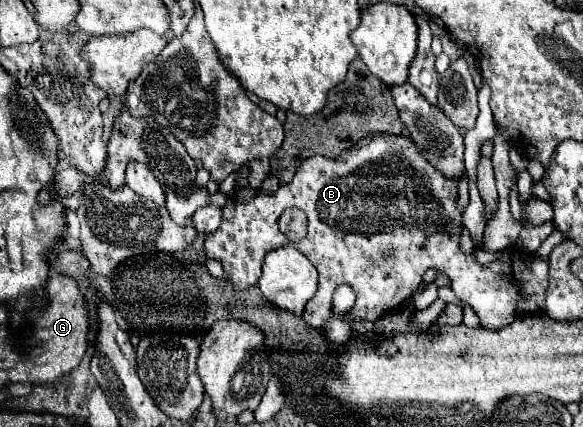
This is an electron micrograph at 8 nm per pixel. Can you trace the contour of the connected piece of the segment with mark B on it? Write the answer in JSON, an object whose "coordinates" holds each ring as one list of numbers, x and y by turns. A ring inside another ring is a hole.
{"coordinates":[[377,133,361,139,353,147,341,151,339,157,323,157,313,155,305,159,295,173,291,183,279,185,275,193,257,193,247,203,227,199,223,205,223,219,215,235,205,239,205,259,217,259,223,265,227,281,237,289,245,291,259,281,261,275,261,261,267,251,283,245,297,247,317,269,319,285,311,301,303,309,303,319,311,327,323,327,327,319,333,315,333,291,337,285,345,283,351,285,355,291,355,305,343,315,345,321,349,319,363,319,363,321,377,321,387,311,399,309,405,301,413,296,423,281,423,275,431,267,439,269,451,279,453,291,459,299,469,303,473,311,479,315,481,325,487,329,501,329,503,325,511,323,521,313,535,313,545,309,545,289,547,289,547,261,535,259,531,261,529,269,525,261,503,253,503,261,491,265,479,265,471,255,461,253,459,249,459,235,461,235,461,211,455,207,457,197,457,181,439,175,423,155,415,151,415,143,411,137,389,137,387,133],[297,207,305,211,309,219,309,231,301,241,285,241,285,235,279,231,279,217,285,209],[379,251,395,251,395,259,391,263,383,263,379,259]]}

